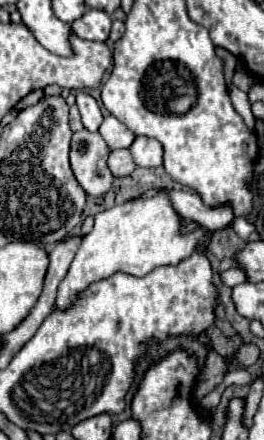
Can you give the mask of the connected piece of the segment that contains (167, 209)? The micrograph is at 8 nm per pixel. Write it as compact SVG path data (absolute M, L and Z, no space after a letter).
M166 195L126 201L122 205L96 213L92 233L82 239L80 249L58 287L56 307L60 311L72 307L78 293L86 291L96 281L108 279L116 271L144 277L156 267L180 263L182 259L186 259L186 255L190 255L190 251L194 251L198 239L202 239L204 235L200 229L194 231L194 235L182 235L180 225L180 215L170 207Z

